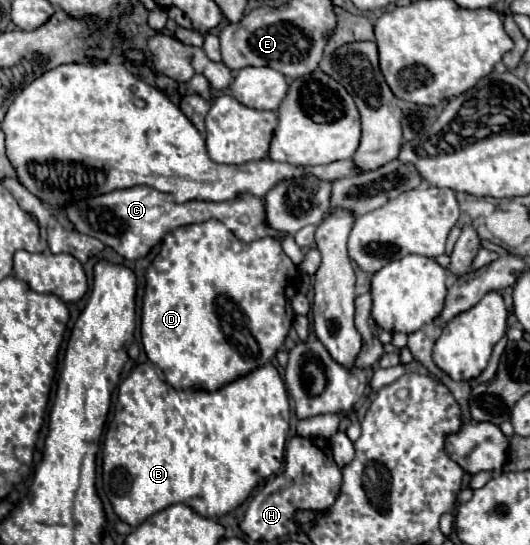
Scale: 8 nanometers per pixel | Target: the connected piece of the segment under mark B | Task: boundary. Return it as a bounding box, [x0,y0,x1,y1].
[103,362,289,528]

